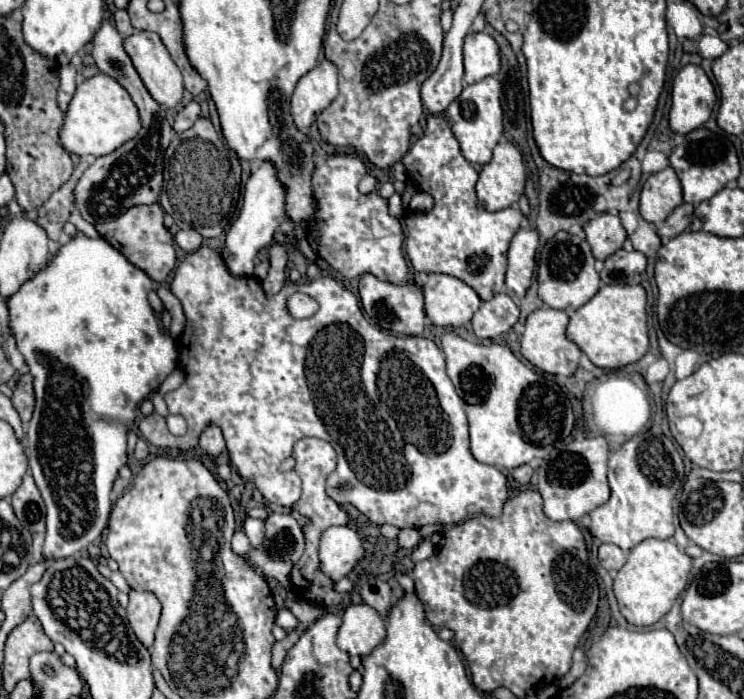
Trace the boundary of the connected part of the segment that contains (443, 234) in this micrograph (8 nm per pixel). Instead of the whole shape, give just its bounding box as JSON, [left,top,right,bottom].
[403,115,523,303]

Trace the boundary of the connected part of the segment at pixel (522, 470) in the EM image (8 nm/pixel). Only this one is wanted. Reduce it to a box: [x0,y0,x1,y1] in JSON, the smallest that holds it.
[511,465,533,485]

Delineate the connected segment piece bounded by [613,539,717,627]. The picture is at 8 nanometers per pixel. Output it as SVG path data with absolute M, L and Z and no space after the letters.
M647 539L637 547L625 551L627 563L617 571L613 591L619 601L619 609L629 623L639 627L649 627L657 623L663 615L669 613L677 597L685 591L687 575L691 571L691 560L693 572L697 572L707 564L707 561L717 559L717 555L703 550L691 540L686 552L681 551L673 541L661 541L661 539Z

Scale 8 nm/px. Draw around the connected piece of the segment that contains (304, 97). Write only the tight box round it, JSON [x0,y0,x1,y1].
[291,59,337,131]

